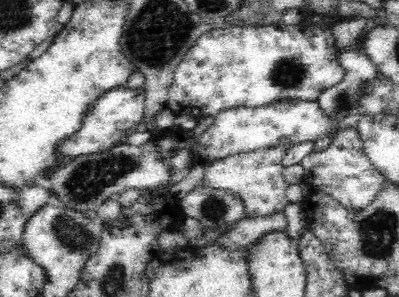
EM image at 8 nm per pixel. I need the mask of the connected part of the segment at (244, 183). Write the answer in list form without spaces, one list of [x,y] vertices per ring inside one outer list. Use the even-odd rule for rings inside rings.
[[[284,143],[213,160],[201,180],[209,186],[227,188],[237,193],[245,206],[246,216],[271,215],[277,210],[284,210],[290,202],[286,196],[288,183],[282,174],[284,166],[281,165],[281,161],[291,146],[289,143]]]

